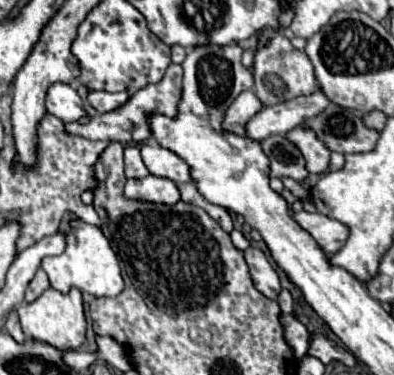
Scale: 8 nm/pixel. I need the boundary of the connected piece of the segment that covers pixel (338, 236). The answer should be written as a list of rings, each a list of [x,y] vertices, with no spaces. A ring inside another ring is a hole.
[[[294,213],[294,221],[312,235],[326,255],[334,255],[348,239],[348,227],[320,213]]]

